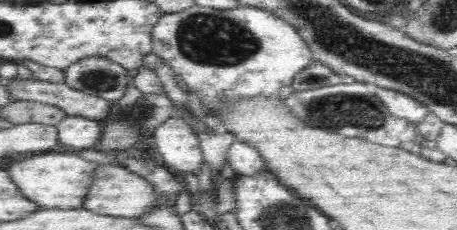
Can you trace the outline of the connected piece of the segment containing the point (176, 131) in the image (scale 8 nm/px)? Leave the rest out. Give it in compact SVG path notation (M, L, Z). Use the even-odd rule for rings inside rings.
M174 114L167 119L153 136L164 166L180 176L198 173L204 160L199 139L180 115Z

